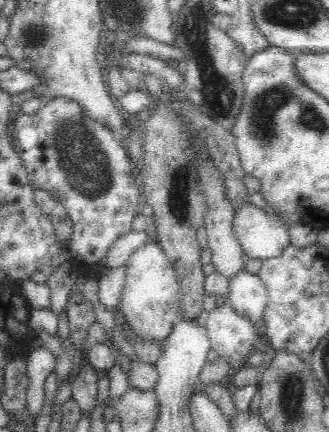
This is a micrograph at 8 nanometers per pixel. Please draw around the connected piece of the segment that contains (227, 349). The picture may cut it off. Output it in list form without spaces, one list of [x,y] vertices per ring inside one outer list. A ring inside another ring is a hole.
[[[230,303],[208,311],[201,324],[210,341],[210,347],[219,356],[231,360],[231,368],[245,365],[256,333],[253,320],[239,313]]]

